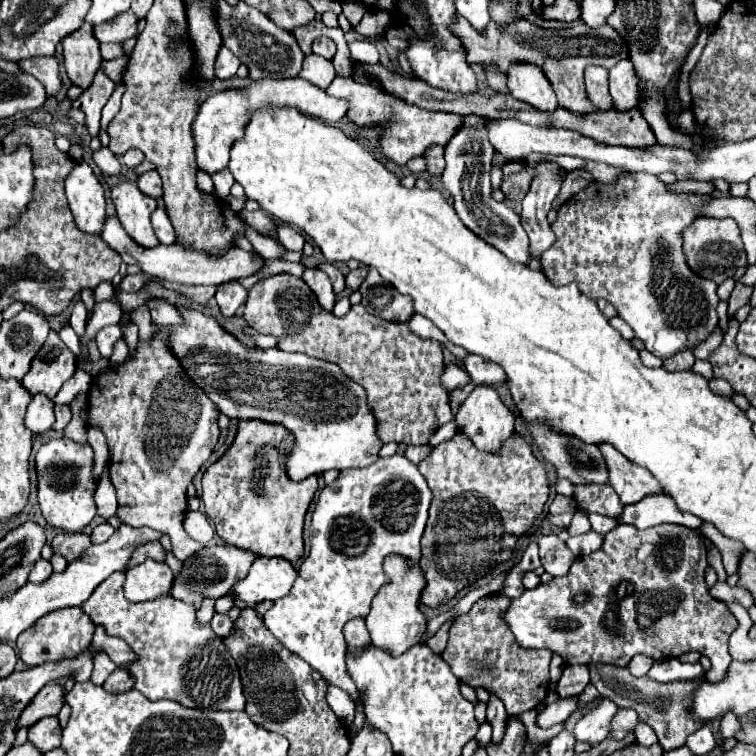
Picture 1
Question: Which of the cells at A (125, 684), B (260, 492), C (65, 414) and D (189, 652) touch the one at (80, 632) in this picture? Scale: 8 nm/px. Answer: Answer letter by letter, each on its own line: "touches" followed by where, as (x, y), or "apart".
A: apart
B: apart
C: apart
D: touches (87, 615)

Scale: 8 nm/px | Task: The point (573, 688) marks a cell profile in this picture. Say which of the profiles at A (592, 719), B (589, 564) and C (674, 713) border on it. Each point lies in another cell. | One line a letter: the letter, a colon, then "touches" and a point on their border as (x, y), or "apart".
A: apart
B: touches (577, 664)
C: touches (589, 673)

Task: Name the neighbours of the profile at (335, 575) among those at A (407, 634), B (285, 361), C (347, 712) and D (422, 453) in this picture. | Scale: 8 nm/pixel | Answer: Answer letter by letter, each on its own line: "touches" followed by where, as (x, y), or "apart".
A: touches (386, 575)
B: touches (360, 467)
C: touches (349, 697)
D: touches (410, 459)

